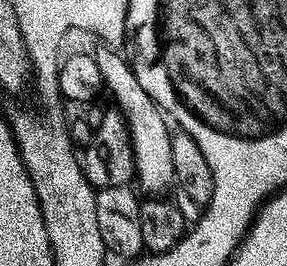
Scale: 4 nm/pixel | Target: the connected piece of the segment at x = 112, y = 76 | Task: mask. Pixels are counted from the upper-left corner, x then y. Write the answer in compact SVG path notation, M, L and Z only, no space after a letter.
M110 45L97 46L93 57L98 63L100 75L104 79L105 90L114 97L115 106L128 123L131 133L132 152L135 154L136 181L150 195L164 193L171 183L175 182L173 153L170 148L172 131L164 113L150 98L149 94L139 85L129 60L117 52L117 48Z

